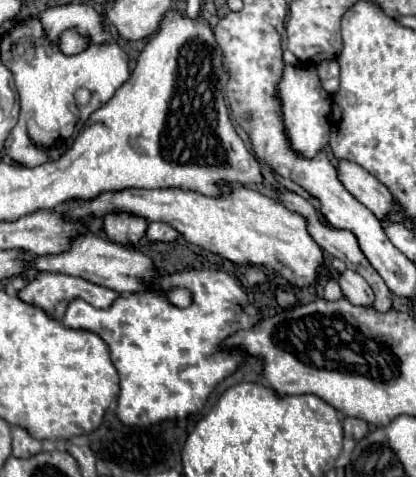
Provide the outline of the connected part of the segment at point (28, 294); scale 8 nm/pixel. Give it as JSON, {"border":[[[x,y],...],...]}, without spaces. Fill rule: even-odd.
{"border":[[[38,273],[38,277],[34,281],[30,281],[20,293],[18,297],[42,311],[46,311],[52,319],[56,321],[62,321],[64,317],[64,311],[68,307],[68,303],[72,299],[84,299],[86,303],[90,303],[92,307],[100,307],[100,309],[108,309],[118,297],[120,293],[108,289],[108,287],[102,287],[102,285],[96,285],[96,283],[90,283],[86,279],[80,279],[80,277],[72,277],[72,275],[64,275],[64,273]]]}

